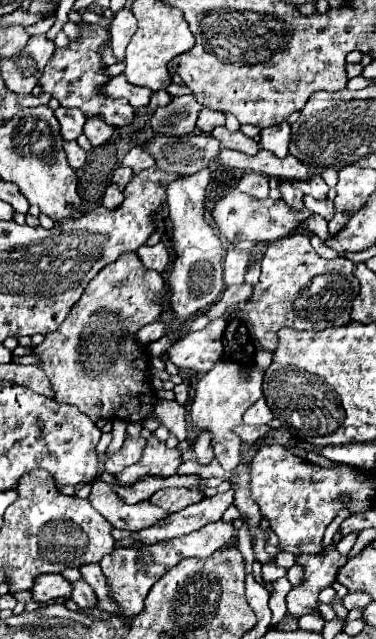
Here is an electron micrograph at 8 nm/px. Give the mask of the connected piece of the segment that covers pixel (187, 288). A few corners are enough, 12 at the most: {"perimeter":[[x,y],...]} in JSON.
{"perimeter":[[210,171],[168,185],[178,325],[218,301],[226,249],[204,219]]}

